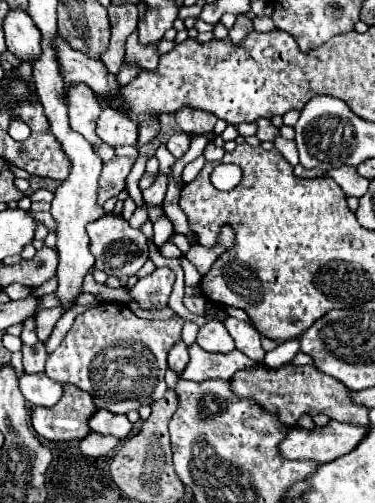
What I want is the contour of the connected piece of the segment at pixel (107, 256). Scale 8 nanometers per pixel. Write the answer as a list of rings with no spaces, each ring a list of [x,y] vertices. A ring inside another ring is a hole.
[[[106,214],[94,222],[88,224],[88,236],[90,236],[90,252],[96,258],[94,268],[106,272],[108,276],[136,276],[138,270],[144,266],[148,258],[148,246],[146,246],[146,236],[132,228],[122,216]]]

